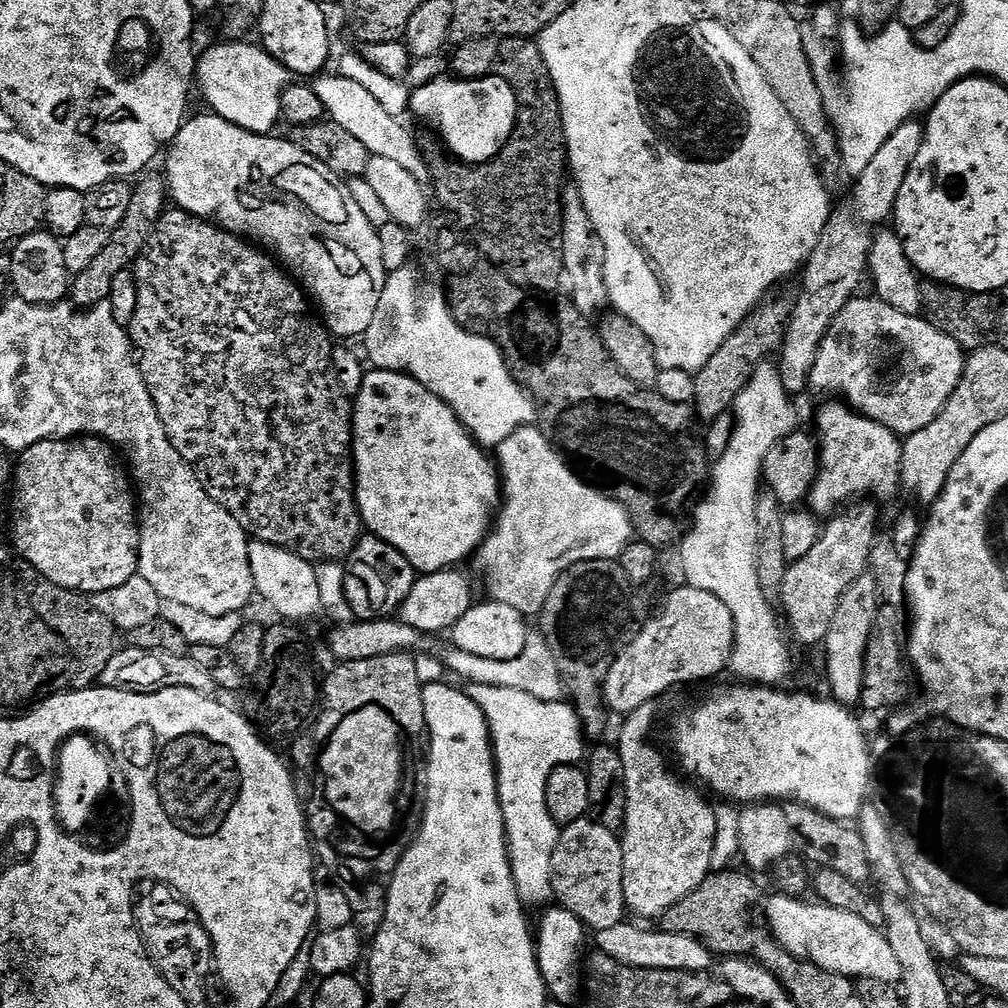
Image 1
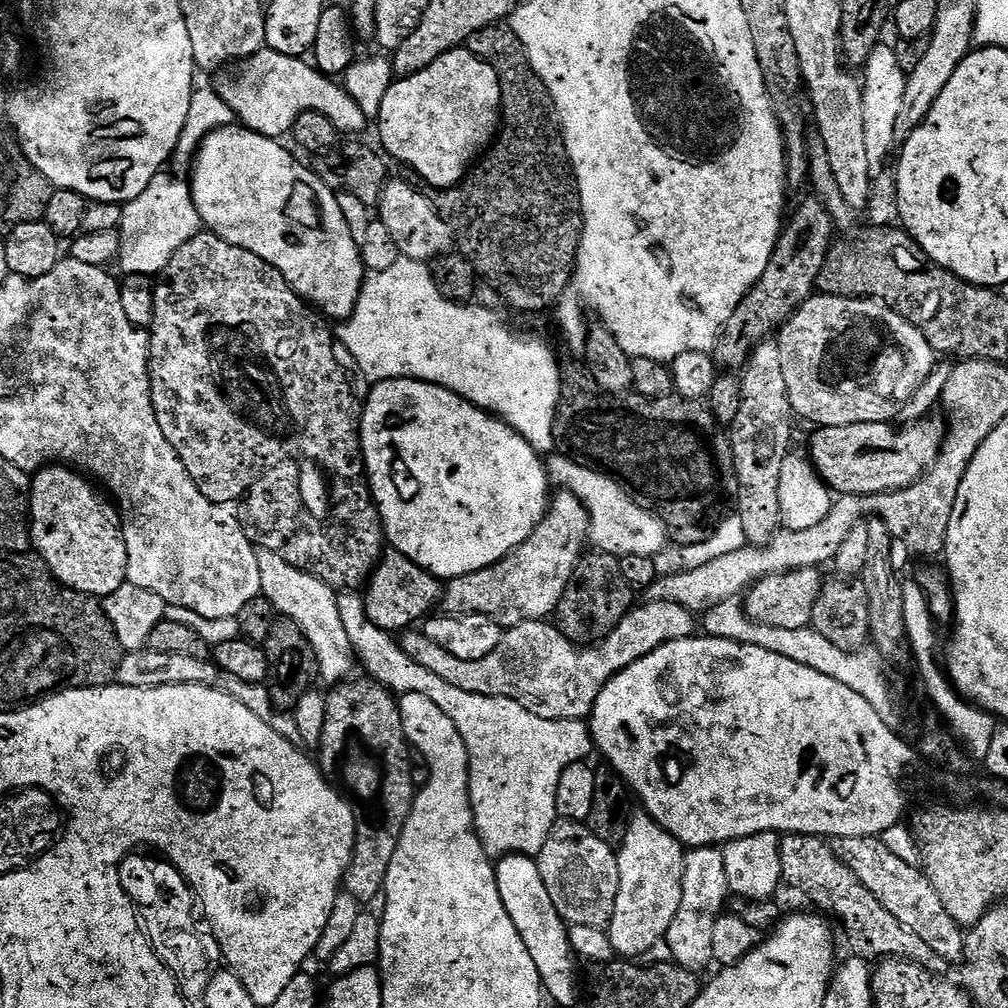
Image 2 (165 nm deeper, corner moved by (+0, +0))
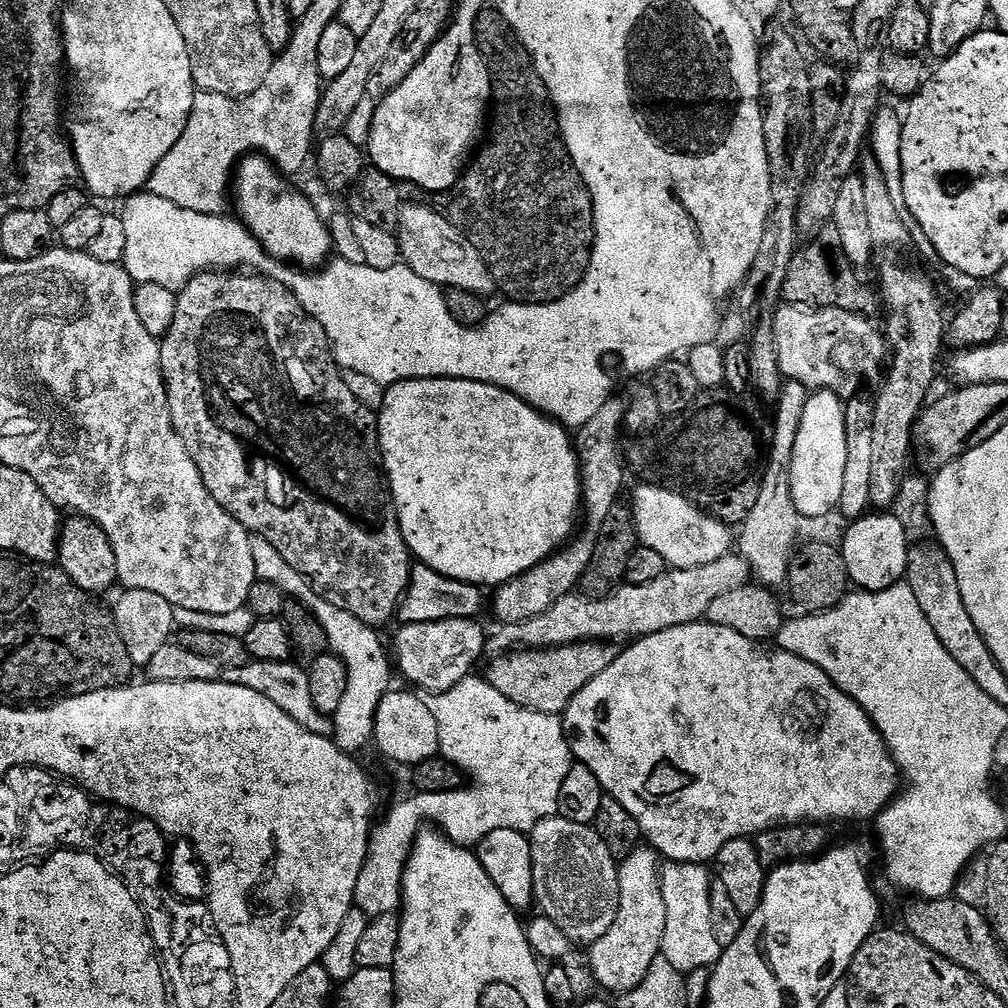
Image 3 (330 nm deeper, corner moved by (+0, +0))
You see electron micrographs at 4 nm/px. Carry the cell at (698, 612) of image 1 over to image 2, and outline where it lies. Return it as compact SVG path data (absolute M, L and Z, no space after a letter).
M648 600L637 603L631 612L614 626L612 633L598 644L581 646L570 642L548 620L531 620L507 629L498 646L486 658L454 658L450 650L442 650L438 642L426 638L422 630L408 630L399 637L404 653L418 666L438 674L442 682L466 690L466 694L482 694L490 698L510 698L530 714L551 720L587 721L592 714L598 694L621 672L634 662L646 658L658 646L693 635L698 628L697 617L678 602Z

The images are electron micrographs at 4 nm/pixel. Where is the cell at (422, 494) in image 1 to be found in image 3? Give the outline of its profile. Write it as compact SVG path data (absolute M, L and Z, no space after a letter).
M434 378L433 380L404 380L401 384L391 385L384 393L384 401L378 413L378 423L380 426L380 453L384 459L384 471L388 477L388 485L392 488L392 500L396 503L396 513L400 519L400 529L404 535L404 541L408 544L408 550L419 563L430 566L434 570L438 570L438 574L442 574L446 578L454 578L458 582L466 582L477 586L485 586L484 584L492 584L491 586L499 586L510 582L514 578L518 578L522 574L526 574L534 566L538 566L551 556L553 552L564 547L573 539L574 533L577 531L576 519L582 516L582 493L580 491L580 460L576 456L576 446L573 437L570 435L569 429L559 424L557 420L552 420L549 416L544 416L536 408L532 408L522 398L518 398L514 394L510 394L506 390L502 390L493 384L483 384L482 382L474 382L473 380L451 380L450 378Z

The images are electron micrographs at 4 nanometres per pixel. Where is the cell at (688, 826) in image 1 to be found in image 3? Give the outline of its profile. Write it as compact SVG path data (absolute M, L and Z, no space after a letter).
M641 846L634 854L619 861L620 889L618 890L618 918L614 926L590 946L588 960L592 963L592 976L608 992L619 994L634 990L646 970L661 955L662 938L666 934L666 902L660 889L662 857L655 848Z

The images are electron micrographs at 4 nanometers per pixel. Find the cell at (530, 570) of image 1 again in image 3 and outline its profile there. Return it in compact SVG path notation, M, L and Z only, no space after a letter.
M647 482L630 499L632 517L636 523L639 543L650 550L658 550L672 568L693 568L718 562L718 558L729 555L734 548L734 532L729 525L703 512L686 498Z

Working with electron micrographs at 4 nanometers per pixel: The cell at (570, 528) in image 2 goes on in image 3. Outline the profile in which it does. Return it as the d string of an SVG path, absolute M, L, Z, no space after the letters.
M609 398L602 410L598 410L598 414L594 414L594 418L590 418L590 422L579 428L574 436L576 456L580 460L582 512L586 520L588 516L588 525L585 526L584 533L582 528L575 539L553 552L551 556L547 556L538 566L495 589L496 597L493 600L491 597L490 608L496 611L500 624L521 624L530 618L538 618L538 614L546 614L546 610L550 610L554 602L569 595L575 589L572 587L580 579L583 581L587 577L596 542L600 538L602 522L606 522L610 510L614 510L614 506L621 503L620 491L624 488L626 460L622 452L620 456L620 431L623 433L626 428L626 404L623 399L616 399Z

